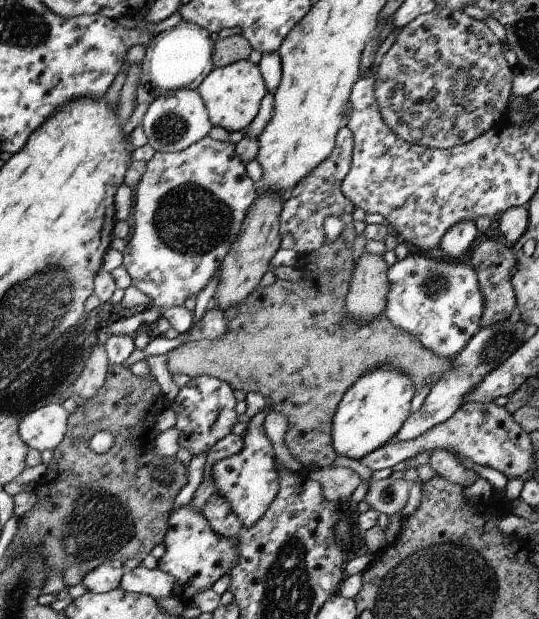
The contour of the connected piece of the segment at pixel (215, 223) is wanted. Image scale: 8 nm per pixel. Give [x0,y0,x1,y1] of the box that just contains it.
[122,137,258,309]

